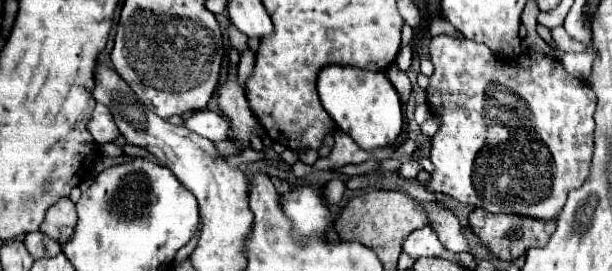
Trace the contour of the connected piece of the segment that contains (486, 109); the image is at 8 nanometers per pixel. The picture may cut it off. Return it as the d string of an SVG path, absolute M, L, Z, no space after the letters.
M447 34L433 38L429 52L435 72L429 78L427 104L439 118L439 130L431 138L431 162L435 170L429 182L421 186L493 214L553 220L561 212L561 206L565 206L569 190L581 186L589 174L595 126L593 90L583 80L571 76L561 60L545 54L521 54L505 62L485 44Z

